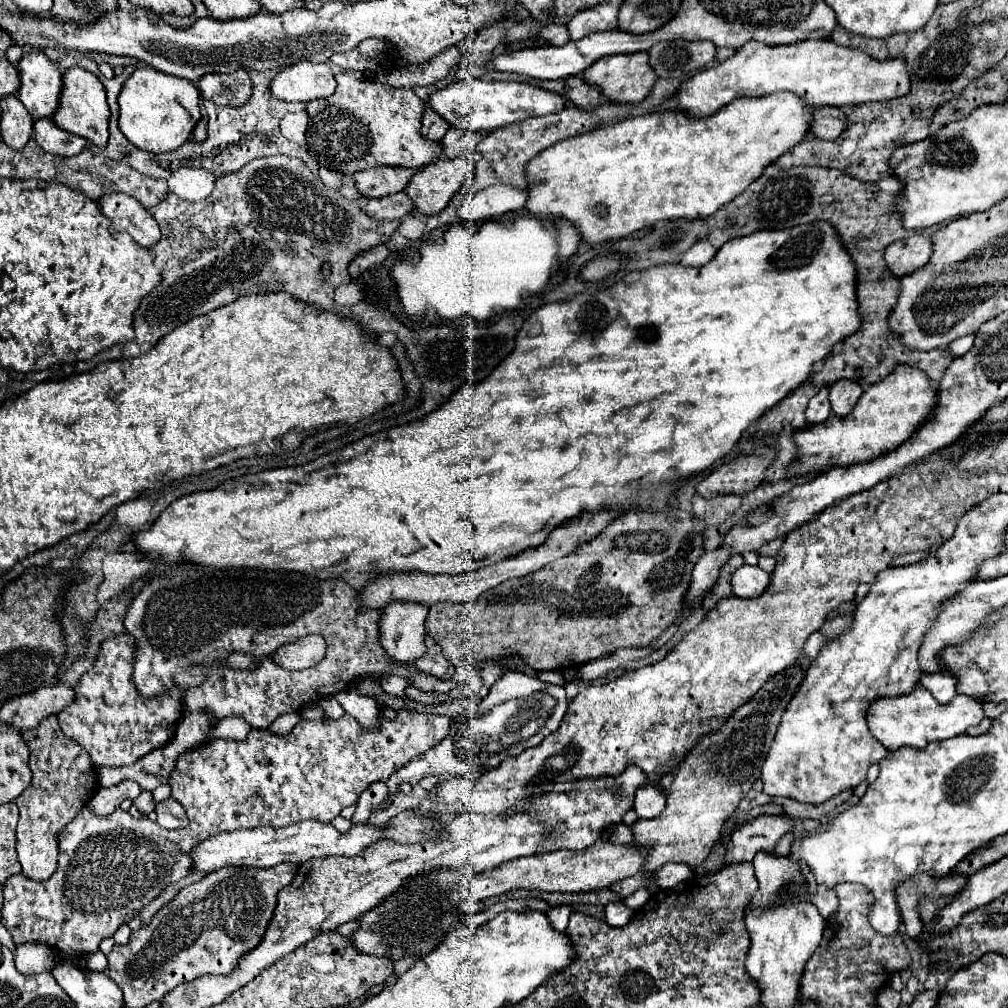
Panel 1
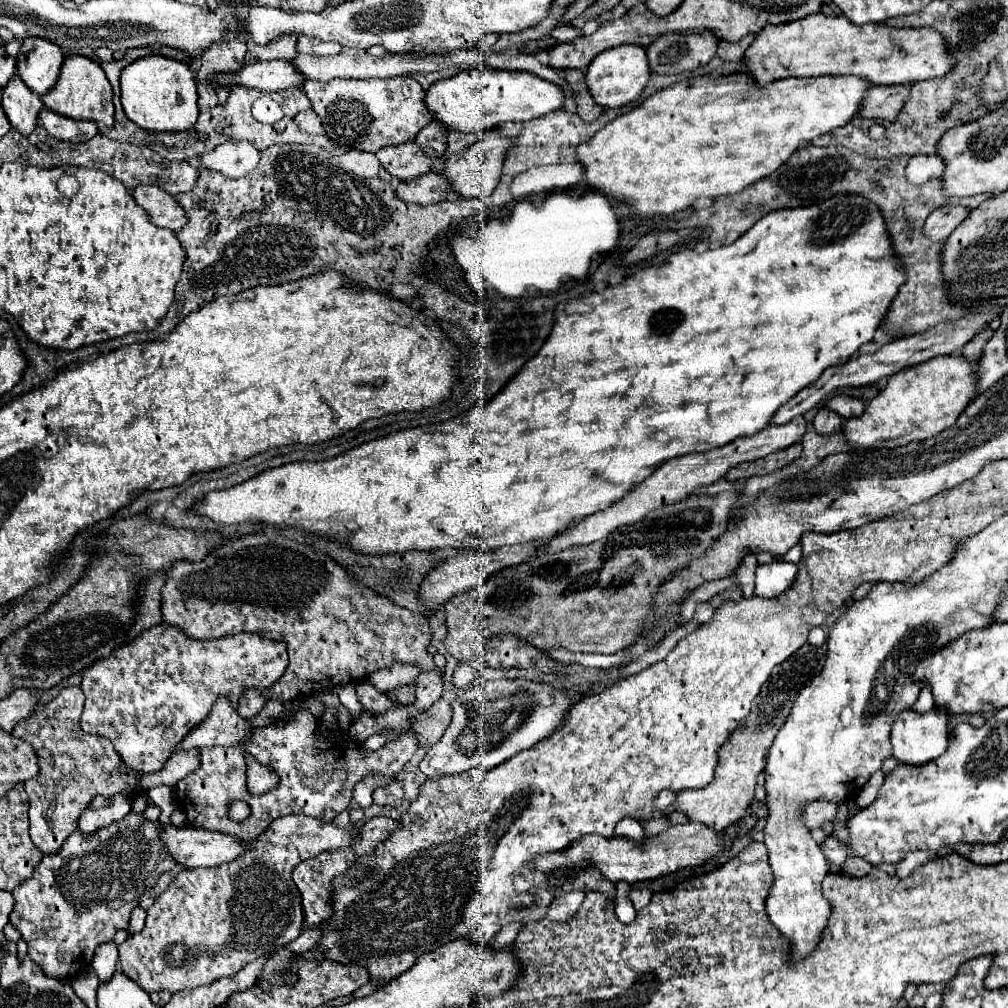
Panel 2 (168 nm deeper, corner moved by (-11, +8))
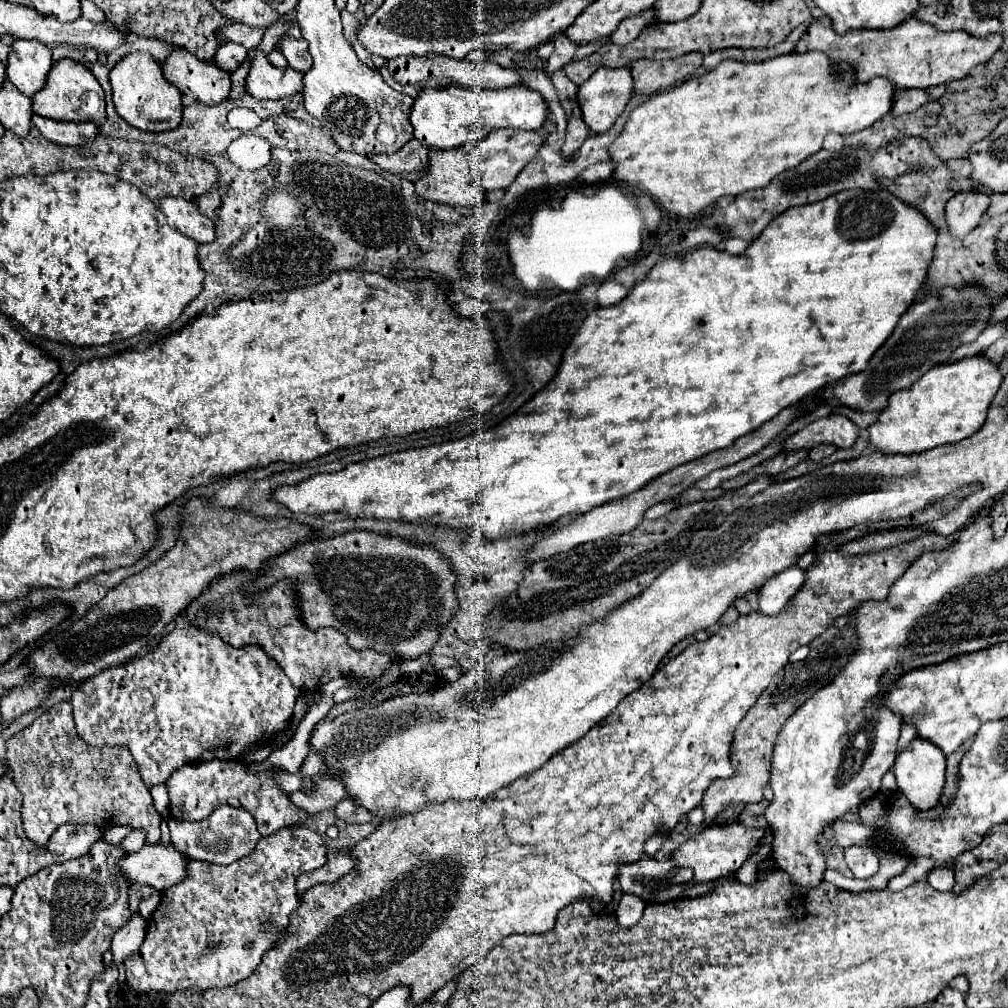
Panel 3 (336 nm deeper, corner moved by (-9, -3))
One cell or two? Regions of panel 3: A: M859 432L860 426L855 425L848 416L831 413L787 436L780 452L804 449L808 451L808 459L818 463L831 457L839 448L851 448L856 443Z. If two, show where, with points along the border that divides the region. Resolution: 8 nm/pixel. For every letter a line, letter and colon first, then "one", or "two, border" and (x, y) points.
A: two, border (838, 448), (832, 443), (819, 443), (808, 451)

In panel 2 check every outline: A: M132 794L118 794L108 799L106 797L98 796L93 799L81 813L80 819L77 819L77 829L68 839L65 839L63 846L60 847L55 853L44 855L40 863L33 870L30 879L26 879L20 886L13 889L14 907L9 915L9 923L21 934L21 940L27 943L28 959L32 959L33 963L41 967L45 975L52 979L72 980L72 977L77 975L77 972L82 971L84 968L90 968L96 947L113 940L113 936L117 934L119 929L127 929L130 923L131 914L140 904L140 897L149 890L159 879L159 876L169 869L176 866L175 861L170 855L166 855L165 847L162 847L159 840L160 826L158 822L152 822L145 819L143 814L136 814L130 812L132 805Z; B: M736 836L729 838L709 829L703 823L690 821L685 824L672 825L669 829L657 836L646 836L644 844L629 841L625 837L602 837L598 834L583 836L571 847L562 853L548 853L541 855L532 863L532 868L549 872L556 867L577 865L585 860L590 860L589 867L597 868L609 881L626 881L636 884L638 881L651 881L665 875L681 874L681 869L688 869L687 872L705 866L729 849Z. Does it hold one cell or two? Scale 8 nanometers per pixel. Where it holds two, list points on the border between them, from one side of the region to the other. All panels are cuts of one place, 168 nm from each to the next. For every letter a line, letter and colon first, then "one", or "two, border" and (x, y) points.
A: two, border (130, 812), (88, 834), (76, 830)
B: one

